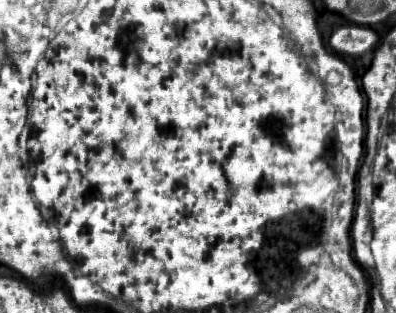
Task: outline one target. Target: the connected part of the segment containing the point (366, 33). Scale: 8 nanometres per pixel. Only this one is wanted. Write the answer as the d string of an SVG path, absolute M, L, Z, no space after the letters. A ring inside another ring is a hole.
M341 25L335 29L329 37L329 45L337 55L349 55L349 57L361 57L365 51L371 51L377 47L377 33L371 27L363 25Z

